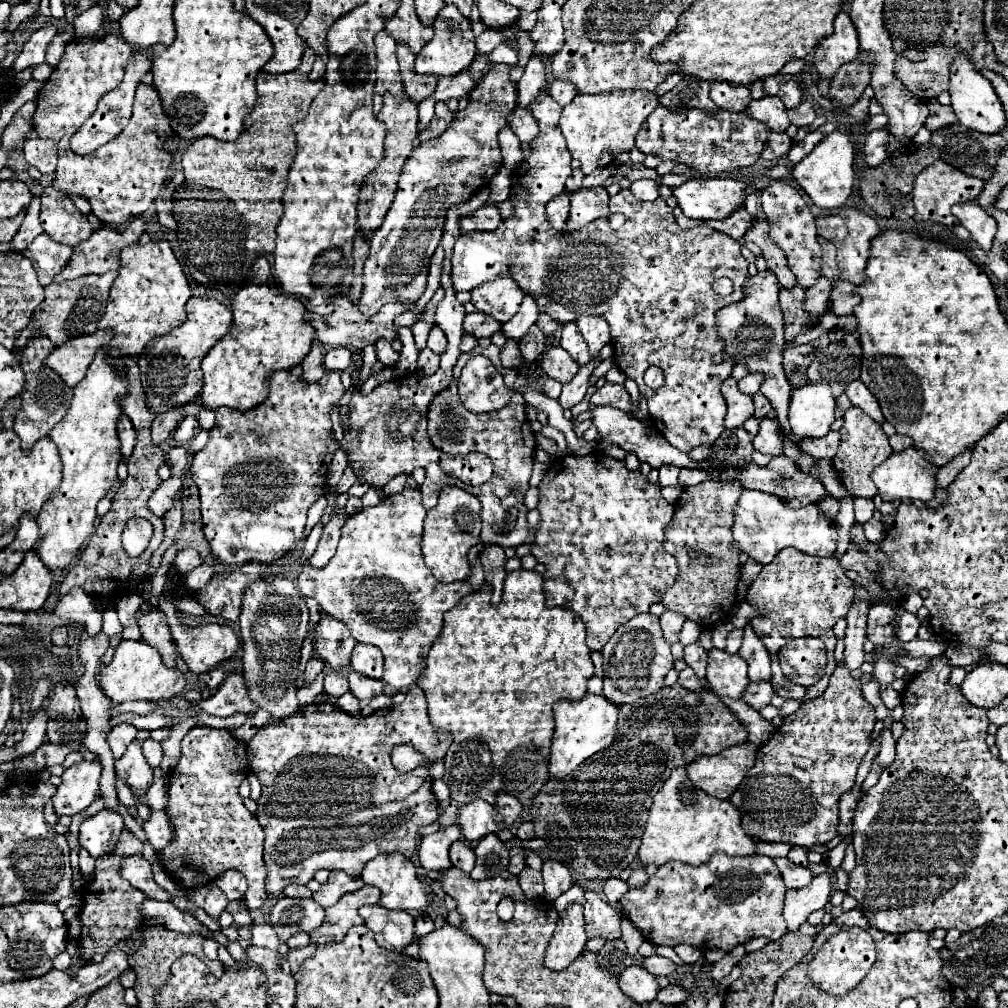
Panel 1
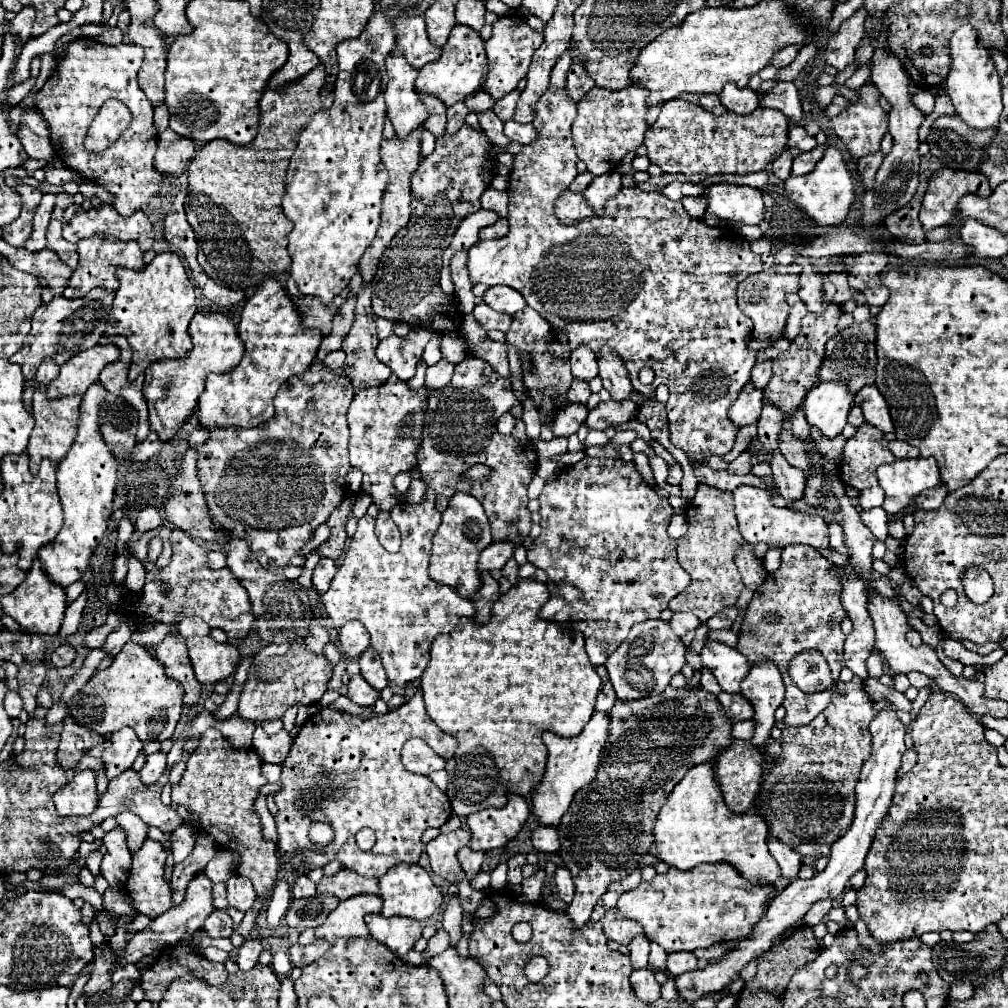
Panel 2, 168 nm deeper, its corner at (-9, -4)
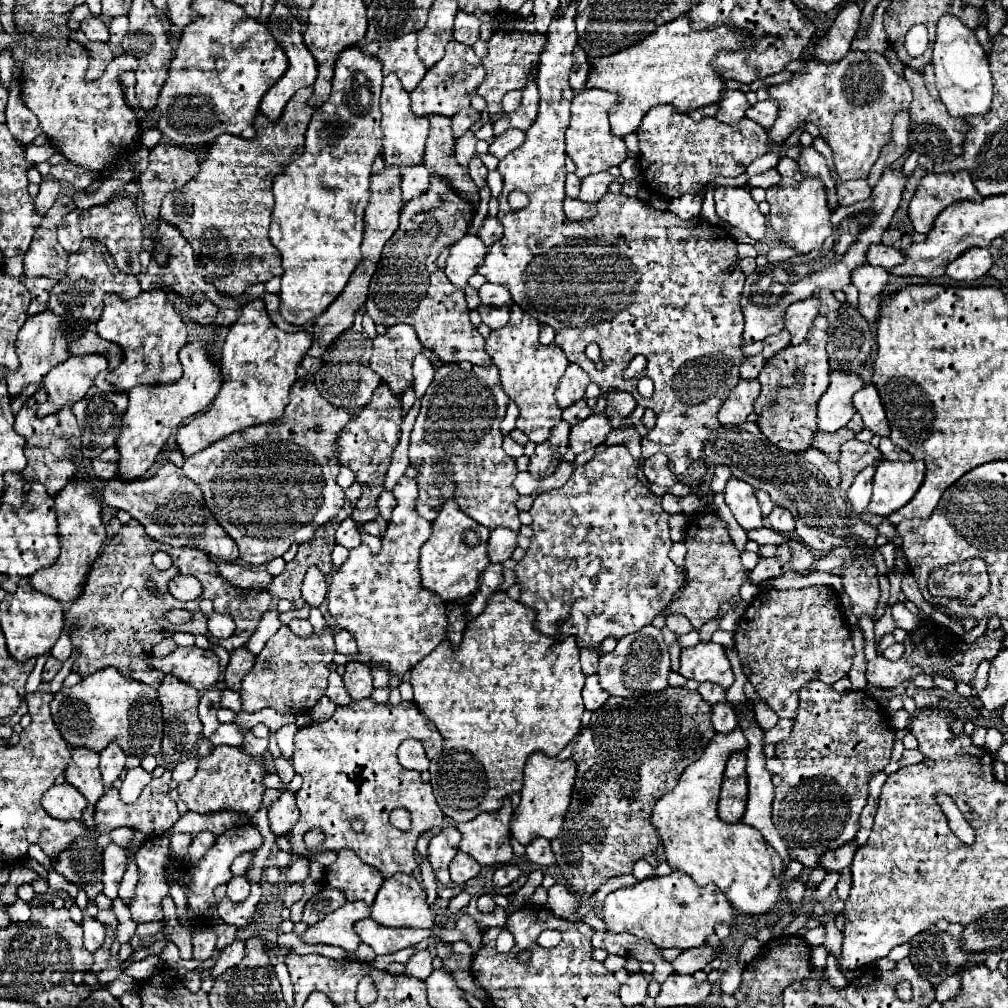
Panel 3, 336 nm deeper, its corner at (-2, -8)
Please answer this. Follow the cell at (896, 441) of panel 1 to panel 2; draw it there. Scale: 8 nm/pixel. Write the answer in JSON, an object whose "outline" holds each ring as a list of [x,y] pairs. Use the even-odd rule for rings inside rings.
{"outline":[[[894,440],[888,444],[888,448],[892,450],[892,454],[902,460],[902,458],[918,458],[920,456],[920,450],[916,446],[910,446],[906,442],[900,442],[900,440]]]}

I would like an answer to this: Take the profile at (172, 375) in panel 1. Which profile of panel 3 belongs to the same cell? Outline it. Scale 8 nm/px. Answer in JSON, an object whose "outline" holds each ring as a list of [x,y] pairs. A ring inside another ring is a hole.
{"outline":[[[191,342],[179,352],[179,362],[183,366],[183,376],[175,384],[159,384],[159,388],[133,388],[129,392],[129,406],[121,418],[121,434],[115,442],[119,450],[117,458],[117,478],[131,482],[141,478],[151,464],[157,460],[161,448],[167,444],[169,436],[187,418],[205,412],[221,388],[221,370],[207,356],[205,342]]]}

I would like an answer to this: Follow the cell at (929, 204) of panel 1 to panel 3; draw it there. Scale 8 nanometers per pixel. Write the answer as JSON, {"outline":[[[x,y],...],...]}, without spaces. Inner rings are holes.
{"outline":[[[959,170],[947,174],[927,174],[921,180],[909,204],[909,220],[915,232],[927,234],[937,214],[961,200],[971,200],[971,202],[983,200],[975,190],[967,172]]]}

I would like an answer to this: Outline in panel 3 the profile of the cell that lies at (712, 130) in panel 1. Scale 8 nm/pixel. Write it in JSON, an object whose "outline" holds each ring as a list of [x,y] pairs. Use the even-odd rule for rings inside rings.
{"outline":[[[651,108],[639,128],[639,172],[643,188],[659,198],[679,198],[683,194],[701,194],[717,176],[741,176],[745,168],[767,152],[767,130],[749,118],[737,124],[723,124],[715,118],[695,122],[675,108]]]}

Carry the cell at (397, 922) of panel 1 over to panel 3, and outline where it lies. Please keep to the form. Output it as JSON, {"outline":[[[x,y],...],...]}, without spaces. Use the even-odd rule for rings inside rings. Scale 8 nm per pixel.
{"outline":[[[363,918],[355,922],[357,936],[369,944],[375,954],[391,954],[431,936],[429,930],[411,930],[411,928],[387,928],[377,924],[373,918]]]}

